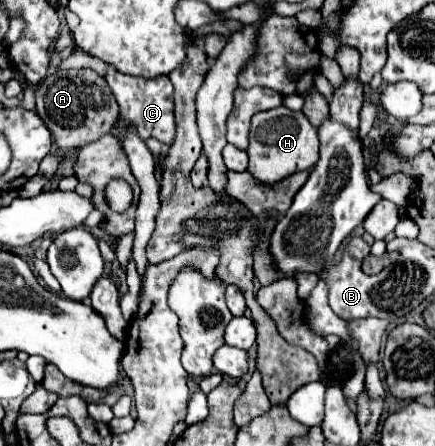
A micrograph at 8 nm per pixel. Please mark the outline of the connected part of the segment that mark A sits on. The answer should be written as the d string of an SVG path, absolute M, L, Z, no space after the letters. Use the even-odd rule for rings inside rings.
M82 69L78 73L66 73L62 77L46 77L40 85L34 87L36 93L36 113L40 119L46 123L50 129L56 145L58 145L58 155L56 157L44 157L40 163L40 171L20 189L22 197L34 197L40 191L44 191L46 183L54 177L60 159L64 157L66 149L78 149L88 143L94 143L102 135L106 135L116 119L118 119L118 103L112 97L110 87L106 85L104 77L100 77L92 69Z

